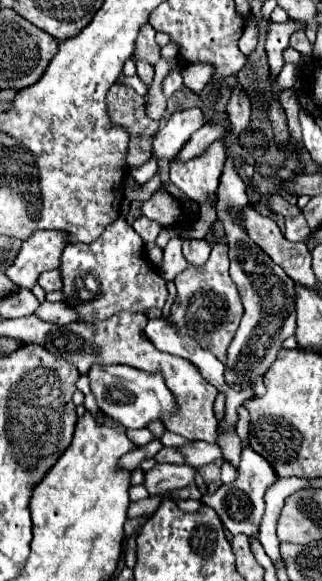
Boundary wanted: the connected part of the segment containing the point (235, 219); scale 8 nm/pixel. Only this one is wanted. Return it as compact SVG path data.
M230 155L226 159L226 167L220 177L220 189L216 195L218 219L226 231L226 241L230 247L230 277L236 283L244 305L244 317L240 321L236 337L228 347L224 375L228 385L254 389L256 379L264 377L264 373L282 351L282 341L296 331L296 283L248 237L240 211L250 205L250 199L246 193L246 185Z

